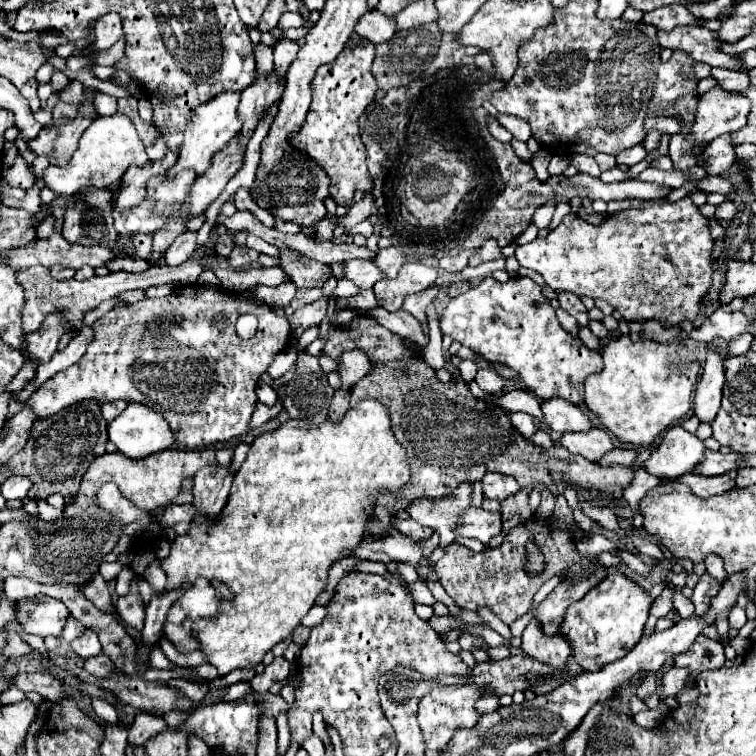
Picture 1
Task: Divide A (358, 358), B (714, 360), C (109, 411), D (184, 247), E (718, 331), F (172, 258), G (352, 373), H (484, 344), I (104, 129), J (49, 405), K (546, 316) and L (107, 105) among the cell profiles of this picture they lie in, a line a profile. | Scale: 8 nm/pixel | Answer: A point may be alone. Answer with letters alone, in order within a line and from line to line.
A G
B
C
D F
E
H K
I
J
L

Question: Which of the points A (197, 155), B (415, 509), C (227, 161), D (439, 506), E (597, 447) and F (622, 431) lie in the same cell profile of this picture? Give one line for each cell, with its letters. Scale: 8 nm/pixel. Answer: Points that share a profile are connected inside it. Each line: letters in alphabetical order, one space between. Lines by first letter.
A
B D
C
E
F

